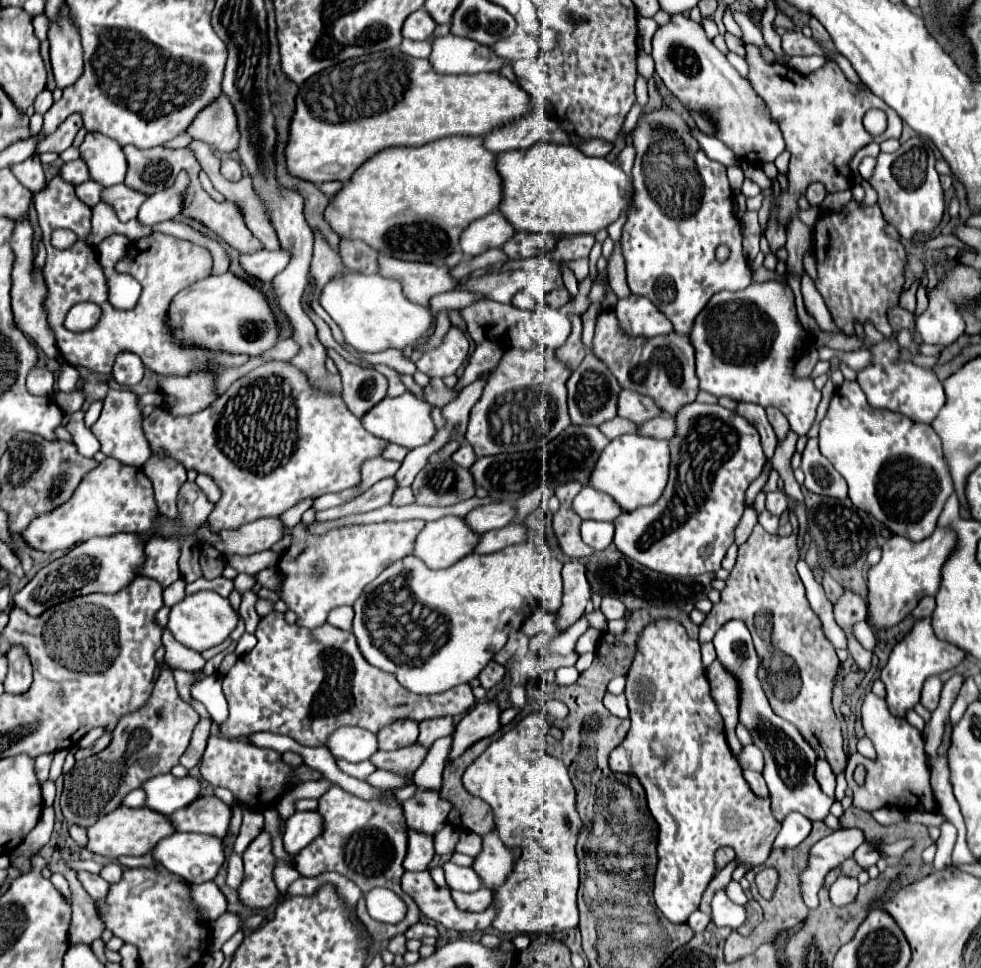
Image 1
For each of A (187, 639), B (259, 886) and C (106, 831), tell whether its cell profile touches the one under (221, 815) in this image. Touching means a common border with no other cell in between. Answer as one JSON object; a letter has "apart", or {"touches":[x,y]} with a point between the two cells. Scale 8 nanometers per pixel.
{"A":"apart","B":"apart","C":{"touches":[173,823]}}

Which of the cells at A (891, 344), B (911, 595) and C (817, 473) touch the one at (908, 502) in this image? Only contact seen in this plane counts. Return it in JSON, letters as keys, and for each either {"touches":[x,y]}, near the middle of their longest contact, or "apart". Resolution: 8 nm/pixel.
{"A":{"touches":[889,409]},"B":{"touches":[915,541]},"C":{"touches":[833,466]}}

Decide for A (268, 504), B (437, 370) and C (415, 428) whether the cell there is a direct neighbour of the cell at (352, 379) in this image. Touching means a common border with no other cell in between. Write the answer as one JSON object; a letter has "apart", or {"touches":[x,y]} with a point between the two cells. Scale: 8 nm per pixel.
{"A":{"touches":[348,408]},"B":"apart","C":{"touches":[372,407]}}

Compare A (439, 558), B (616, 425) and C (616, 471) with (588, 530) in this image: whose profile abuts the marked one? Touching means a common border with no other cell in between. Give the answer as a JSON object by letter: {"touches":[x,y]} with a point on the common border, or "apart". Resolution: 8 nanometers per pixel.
{"A":"apart","B":"apart","C":"apart"}

